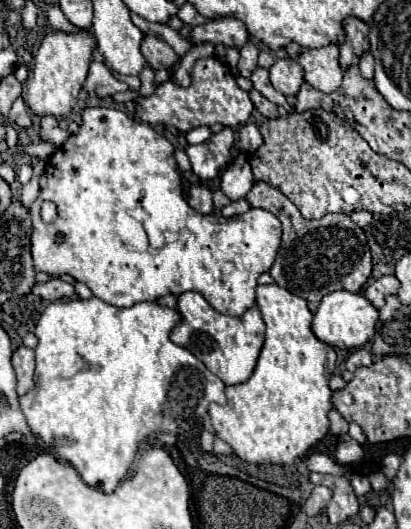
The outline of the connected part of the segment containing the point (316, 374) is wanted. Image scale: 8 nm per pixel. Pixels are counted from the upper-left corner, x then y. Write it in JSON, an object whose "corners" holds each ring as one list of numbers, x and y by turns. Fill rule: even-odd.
{"corners":[[259,285,257,287,257,307,267,325,265,343,257,359,253,375,239,385,227,387,227,405,209,405,211,425,215,435,231,445,233,453,255,465,293,465,311,447,315,447,329,431,329,411,331,411,331,389,329,377,335,369,335,351,331,345,319,341,311,331,311,311,307,303,289,293,279,285]]}

